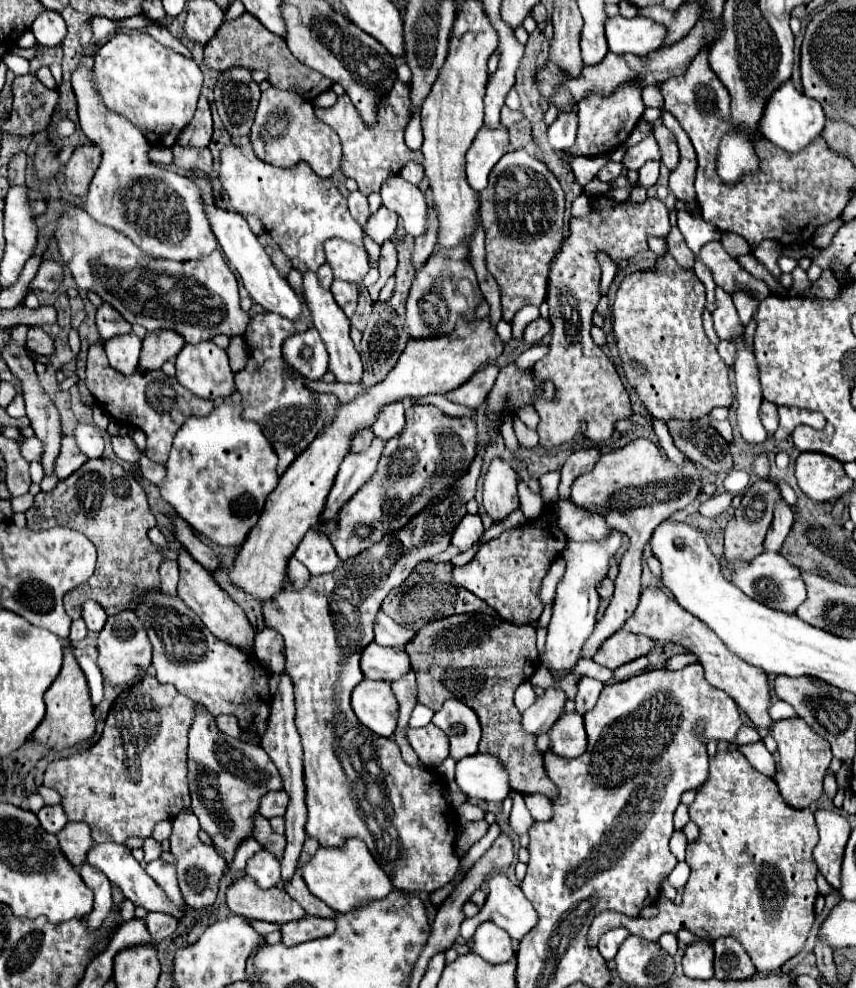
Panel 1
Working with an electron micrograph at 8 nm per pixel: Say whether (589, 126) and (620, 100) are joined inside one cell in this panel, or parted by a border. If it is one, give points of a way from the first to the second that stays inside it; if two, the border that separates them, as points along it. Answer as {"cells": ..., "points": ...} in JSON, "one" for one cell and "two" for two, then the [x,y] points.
{"cells":"one","points":[[605,111]]}

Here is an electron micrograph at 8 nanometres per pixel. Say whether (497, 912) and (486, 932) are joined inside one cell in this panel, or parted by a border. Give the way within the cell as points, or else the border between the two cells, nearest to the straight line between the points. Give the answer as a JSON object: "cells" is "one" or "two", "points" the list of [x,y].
{"cells":"two","points":[[472,940],[477,927],[481,923],[485,923],[485,921],[492,921],[495,925],[502,927],[512,939]]}

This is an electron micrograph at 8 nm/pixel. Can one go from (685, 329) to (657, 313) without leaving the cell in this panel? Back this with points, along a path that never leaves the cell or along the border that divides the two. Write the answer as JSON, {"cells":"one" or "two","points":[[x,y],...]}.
{"cells":"one","points":[[684,329]]}

